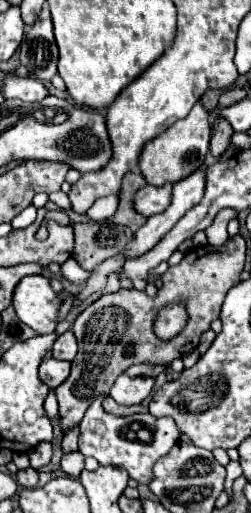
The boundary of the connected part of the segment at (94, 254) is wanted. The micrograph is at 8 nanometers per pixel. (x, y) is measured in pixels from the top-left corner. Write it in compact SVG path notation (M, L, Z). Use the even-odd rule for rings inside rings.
M76 223L76 247L74 259L86 271L92 271L102 261L118 255L134 237L134 233L124 225L112 223Z

